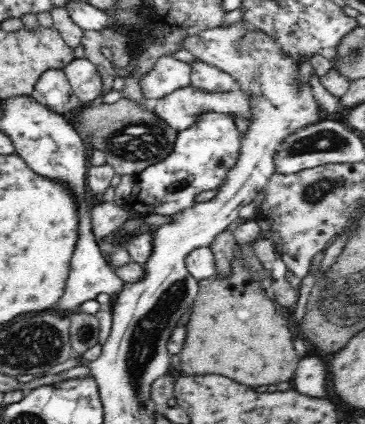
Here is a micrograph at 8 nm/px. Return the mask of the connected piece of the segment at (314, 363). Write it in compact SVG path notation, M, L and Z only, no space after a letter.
M315 356L301 360L297 366L297 372L295 372L294 391L325 399L329 386L327 384L329 375L327 375L327 366L325 366L327 361L323 362L321 358L315 358Z

